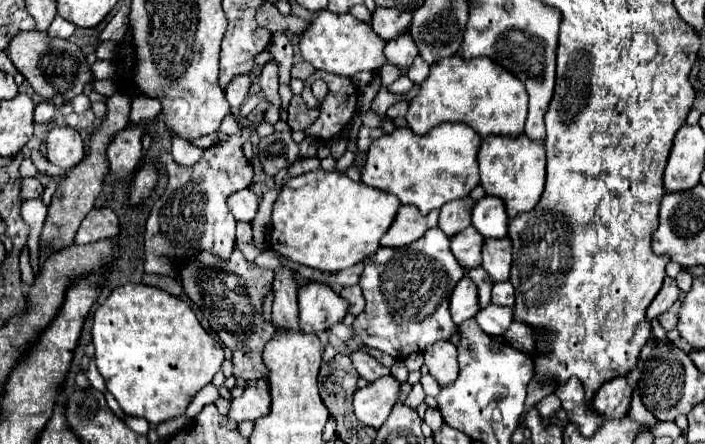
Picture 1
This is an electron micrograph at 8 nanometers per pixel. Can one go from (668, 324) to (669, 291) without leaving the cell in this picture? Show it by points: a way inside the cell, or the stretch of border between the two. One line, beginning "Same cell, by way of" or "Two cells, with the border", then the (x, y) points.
Two cells, with the border (658, 319), (658, 317), (663, 312), (666, 312), (669, 308), (671, 308), (671, 306), (673, 306), (673, 304), (675, 304), (677, 300), (680, 300)

